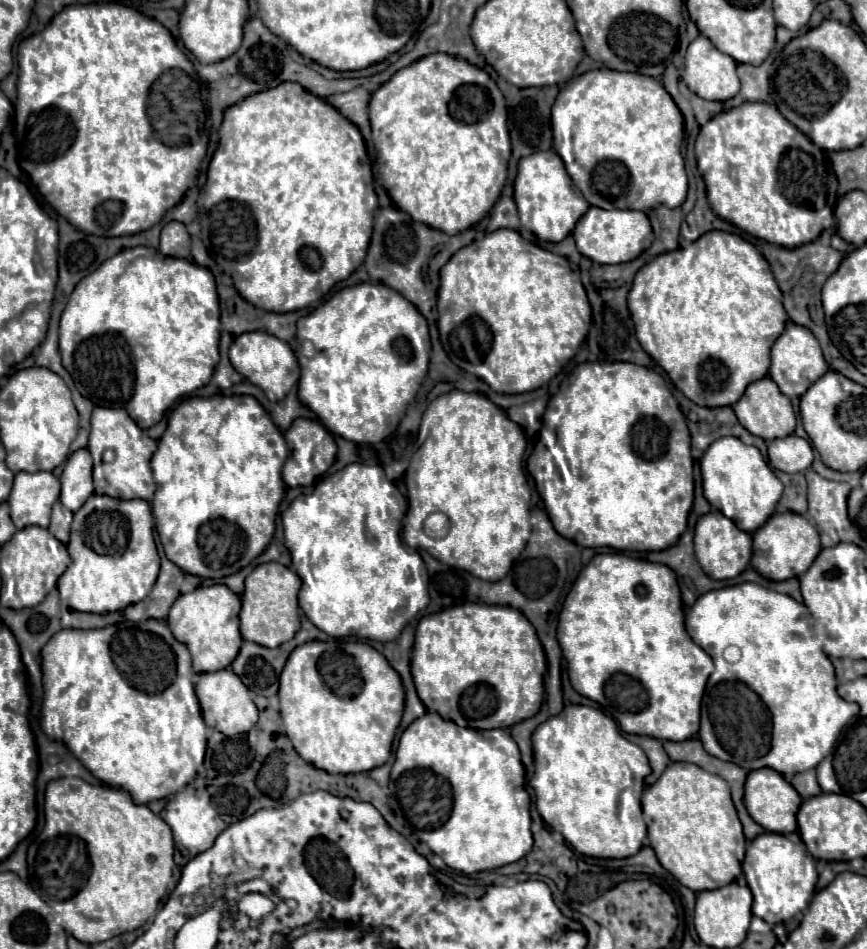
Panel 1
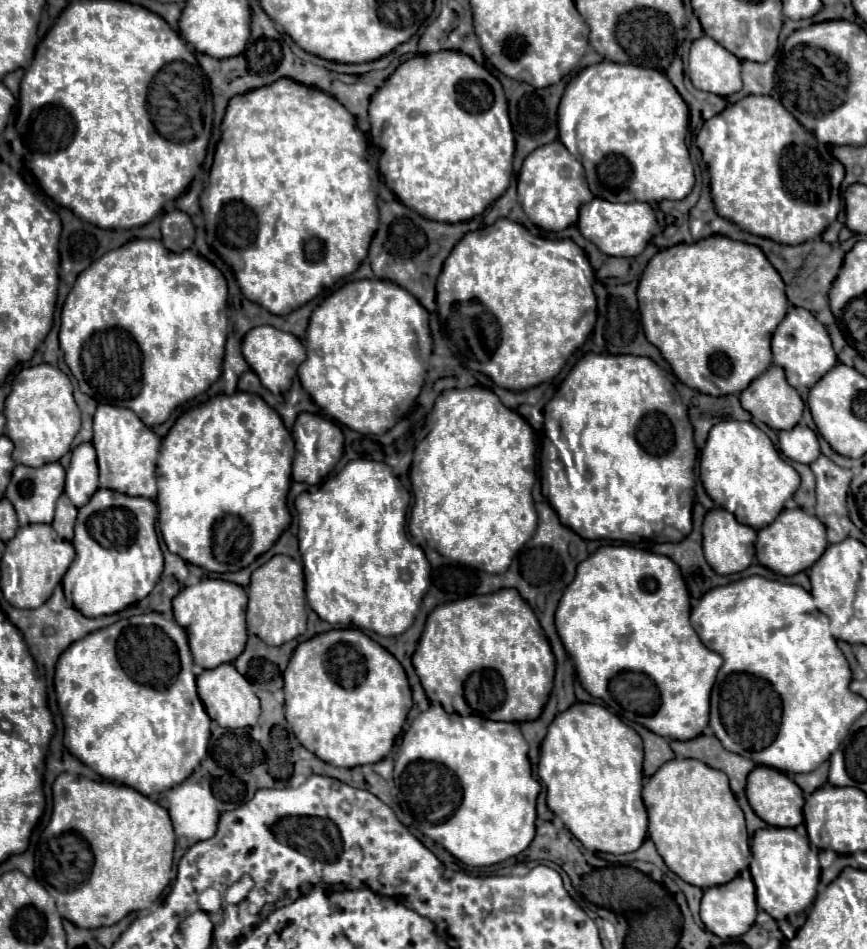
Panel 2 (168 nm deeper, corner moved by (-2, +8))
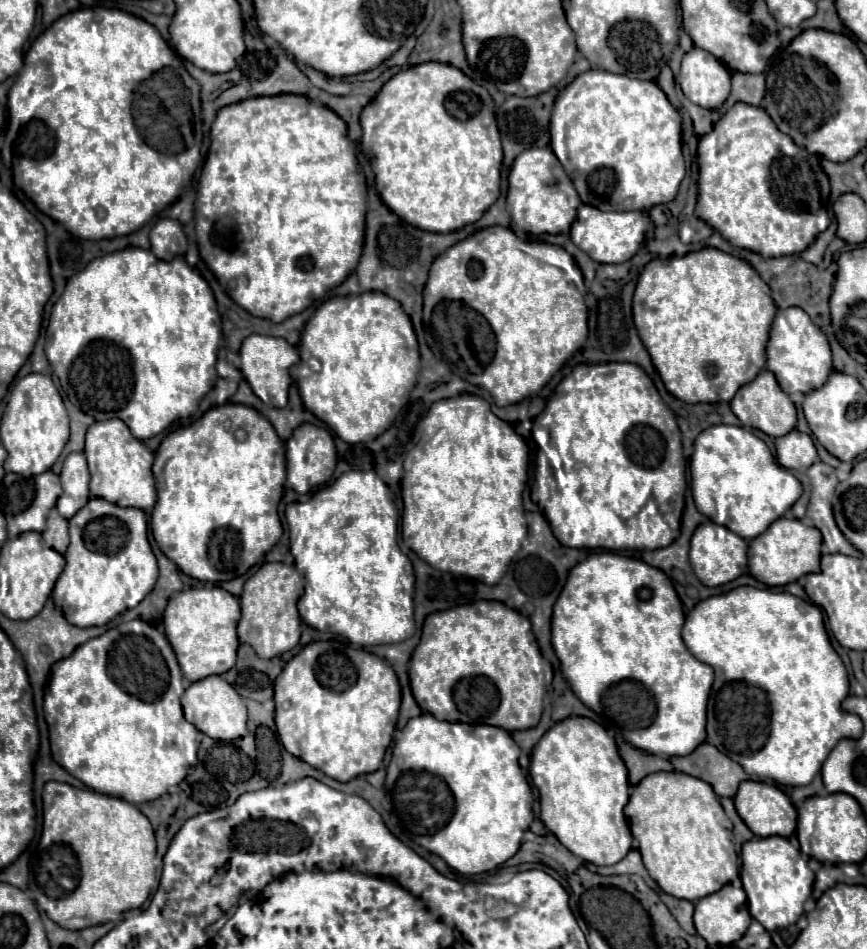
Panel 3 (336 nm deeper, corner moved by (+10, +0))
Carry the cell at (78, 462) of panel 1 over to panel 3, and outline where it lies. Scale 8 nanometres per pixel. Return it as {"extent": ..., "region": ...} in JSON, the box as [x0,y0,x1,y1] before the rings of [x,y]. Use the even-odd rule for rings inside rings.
{"extent":[56,452,90,518],"region":[[[72,452],[66,456],[62,472],[62,496],[56,502],[58,512],[64,518],[72,518],[88,502],[88,482],[90,472],[86,466],[86,456],[82,452]]]}

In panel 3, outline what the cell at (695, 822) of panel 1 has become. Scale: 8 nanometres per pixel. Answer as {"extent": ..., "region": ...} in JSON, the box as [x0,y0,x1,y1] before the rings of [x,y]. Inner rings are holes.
{"extent":[624,772,738,902],"region":[[[654,772],[632,788],[624,814],[648,874],[664,892],[696,902],[738,878],[732,822],[708,782],[682,772]]]}

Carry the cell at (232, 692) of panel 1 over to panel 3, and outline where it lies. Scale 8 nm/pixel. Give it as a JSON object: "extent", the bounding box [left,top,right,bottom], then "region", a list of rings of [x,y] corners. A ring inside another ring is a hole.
{"extent":[182,676,248,742],"region":[[[206,676],[198,682],[192,682],[182,696],[182,710],[188,722],[192,722],[198,730],[202,730],[206,736],[214,740],[228,742],[246,736],[246,722],[248,722],[246,704],[222,676]]]}

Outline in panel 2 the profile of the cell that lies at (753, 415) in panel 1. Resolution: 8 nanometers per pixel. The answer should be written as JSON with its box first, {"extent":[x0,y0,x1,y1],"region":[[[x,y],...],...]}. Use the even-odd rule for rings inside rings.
{"extent":[740,364,804,430],"region":[[[772,364],[762,376],[758,376],[742,394],[740,394],[742,408],[752,414],[754,420],[768,424],[774,430],[792,430],[804,412],[804,402],[800,394],[786,382],[784,370],[776,364]]]}

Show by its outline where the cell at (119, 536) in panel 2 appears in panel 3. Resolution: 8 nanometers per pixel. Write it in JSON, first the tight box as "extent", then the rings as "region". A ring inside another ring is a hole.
{"extent":[52,498,158,628],"region":[[[90,498],[88,504],[70,518],[70,546],[64,558],[66,568],[54,586],[52,598],[54,604],[64,612],[66,620],[80,628],[104,626],[124,610],[134,608],[154,588],[158,578],[158,564],[148,542],[146,514],[142,510],[114,506],[104,498]]]}

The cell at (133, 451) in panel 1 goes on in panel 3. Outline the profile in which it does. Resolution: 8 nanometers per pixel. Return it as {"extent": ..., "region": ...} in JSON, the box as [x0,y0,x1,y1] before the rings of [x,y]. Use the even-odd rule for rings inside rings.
{"extent":[86,418,156,510],"region":[[[120,418],[94,422],[86,432],[86,450],[90,468],[90,496],[104,498],[118,506],[134,506],[140,510],[150,510],[156,502],[156,486],[152,474],[154,452],[134,438],[128,426]]]}

